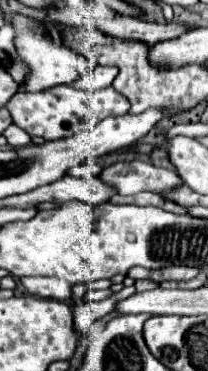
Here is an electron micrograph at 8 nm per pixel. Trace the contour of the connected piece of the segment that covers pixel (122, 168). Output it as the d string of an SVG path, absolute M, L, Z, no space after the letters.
M144 160L116 162L102 170L100 178L118 188L118 194L140 194L156 192L166 194L182 184L180 176L170 168L160 168Z

